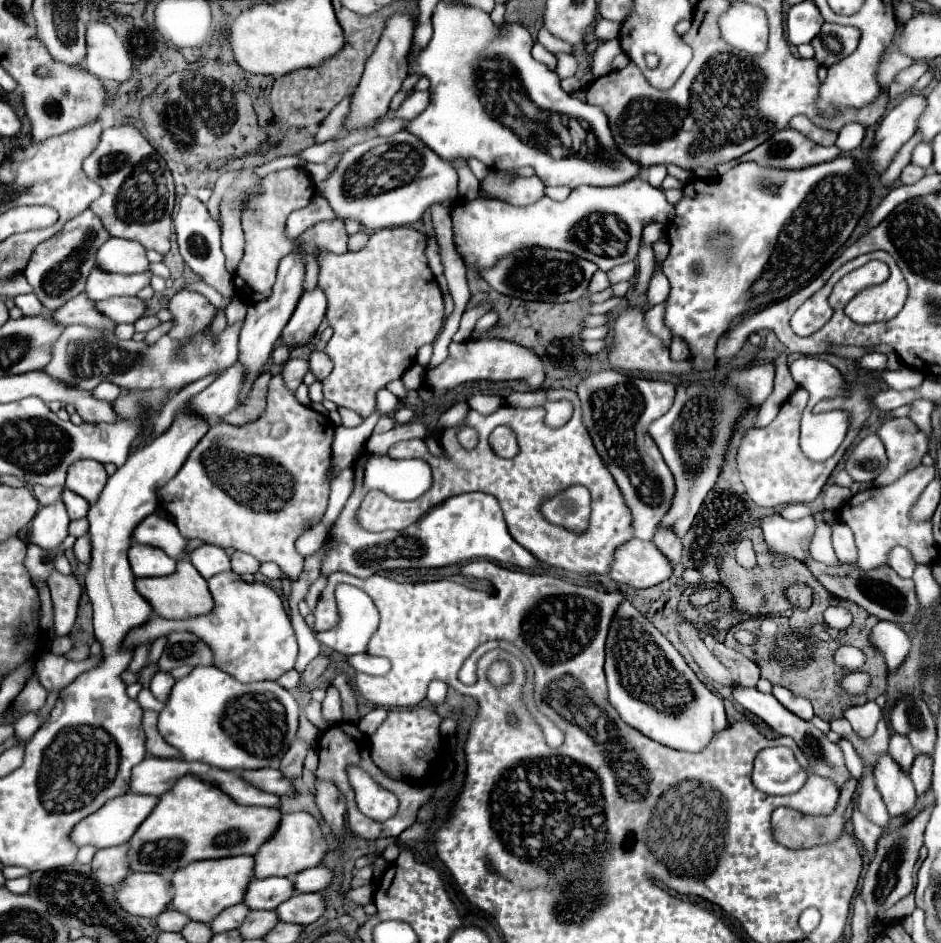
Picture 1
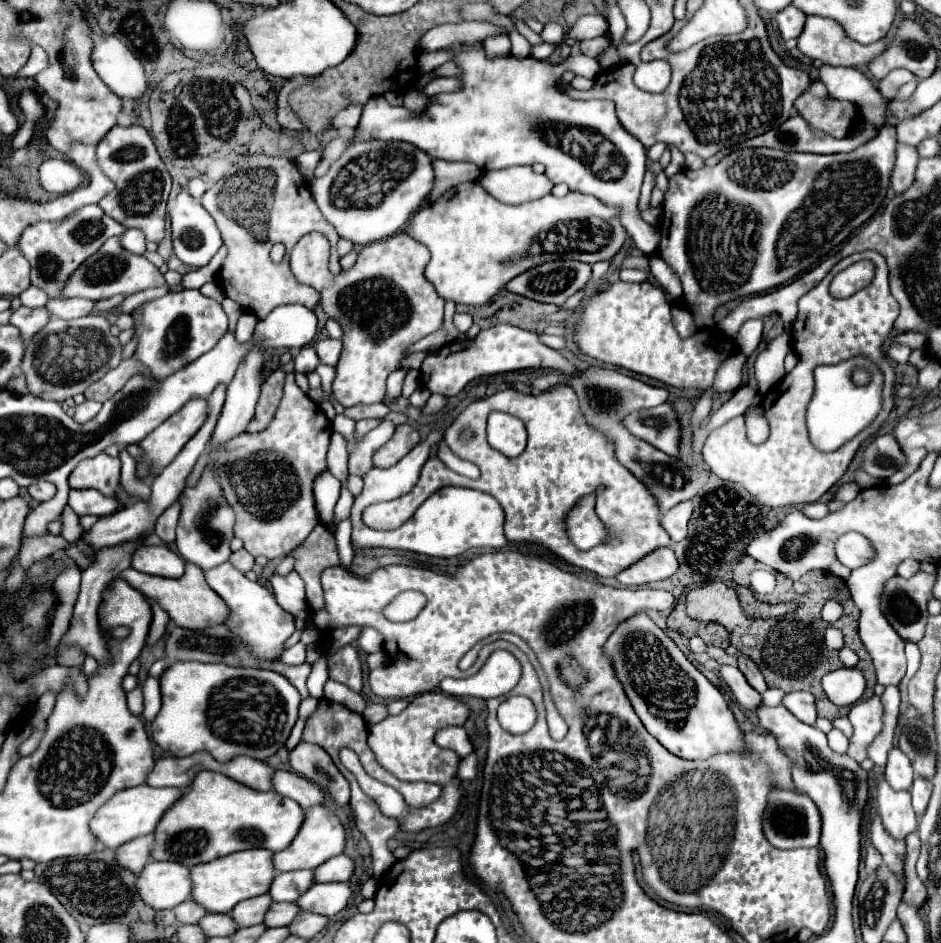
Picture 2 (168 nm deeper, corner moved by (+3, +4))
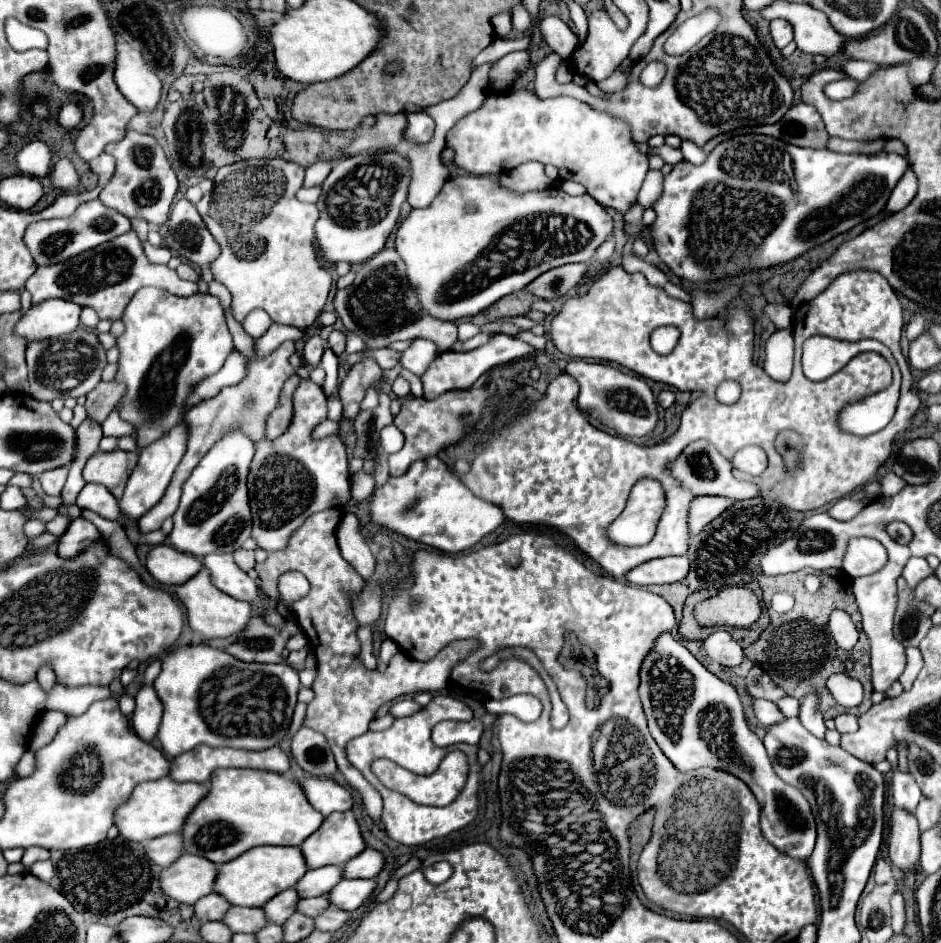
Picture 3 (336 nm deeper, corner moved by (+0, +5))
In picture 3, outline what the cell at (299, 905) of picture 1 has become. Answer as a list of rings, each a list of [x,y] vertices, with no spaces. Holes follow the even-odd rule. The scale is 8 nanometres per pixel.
[[[340,880],[326,894],[326,898],[330,900],[330,906],[352,912],[372,896],[374,886],[376,886],[374,880]]]

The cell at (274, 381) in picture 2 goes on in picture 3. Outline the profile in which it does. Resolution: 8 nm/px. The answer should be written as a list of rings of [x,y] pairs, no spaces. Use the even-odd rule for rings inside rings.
[[[290,376],[280,392],[280,400],[278,406],[274,408],[274,412],[270,412],[270,416],[266,418],[266,438],[274,440],[278,438],[282,432],[286,432],[288,424],[290,424],[290,416],[292,416],[292,392],[298,386],[300,376]]]

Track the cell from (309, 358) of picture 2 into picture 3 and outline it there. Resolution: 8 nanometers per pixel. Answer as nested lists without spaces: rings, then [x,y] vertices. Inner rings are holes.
[[[310,336],[310,338],[306,340],[304,354],[302,354],[304,364],[306,364],[306,366],[318,366],[324,348],[326,348],[326,342],[324,342],[320,336]]]

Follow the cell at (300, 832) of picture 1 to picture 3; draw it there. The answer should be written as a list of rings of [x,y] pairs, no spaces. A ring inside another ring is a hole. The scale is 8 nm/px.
[[[332,812],[326,816],[318,832],[300,844],[308,868],[320,868],[326,864],[344,866],[350,858],[366,848],[354,814]]]

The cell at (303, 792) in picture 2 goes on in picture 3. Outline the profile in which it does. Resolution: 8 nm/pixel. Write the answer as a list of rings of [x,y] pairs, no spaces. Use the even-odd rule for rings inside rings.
[[[302,778],[300,786],[306,800],[324,816],[330,812],[344,812],[352,808],[352,796],[346,788],[328,778]]]

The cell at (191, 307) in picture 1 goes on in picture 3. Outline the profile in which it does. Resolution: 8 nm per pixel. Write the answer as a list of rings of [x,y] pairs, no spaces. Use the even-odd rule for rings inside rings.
[[[142,288],[132,296],[130,304],[126,306],[122,322],[126,326],[126,332],[118,338],[120,360],[116,380],[126,384],[126,394],[118,402],[118,408],[122,410],[122,418],[130,420],[136,426],[138,448],[144,448],[146,444],[158,440],[158,436],[162,436],[170,426],[182,420],[186,394],[190,394],[192,386],[198,384],[202,378],[218,372],[234,346],[226,326],[224,308],[220,300],[212,294],[196,292],[192,296],[180,298],[160,288]]]

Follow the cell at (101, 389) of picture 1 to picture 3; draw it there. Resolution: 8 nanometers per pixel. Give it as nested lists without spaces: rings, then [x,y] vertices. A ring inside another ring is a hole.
[[[100,382],[86,398],[86,412],[88,416],[94,416],[94,420],[98,420],[102,424],[102,420],[110,414],[110,410],[122,400],[122,396],[126,394],[126,386],[122,382]]]

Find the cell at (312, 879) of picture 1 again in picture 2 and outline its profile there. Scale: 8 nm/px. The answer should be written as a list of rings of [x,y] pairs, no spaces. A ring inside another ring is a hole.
[[[347,855],[333,857],[331,861],[319,865],[319,869],[315,869],[317,881],[349,881],[353,877],[353,873],[355,873],[355,863]]]

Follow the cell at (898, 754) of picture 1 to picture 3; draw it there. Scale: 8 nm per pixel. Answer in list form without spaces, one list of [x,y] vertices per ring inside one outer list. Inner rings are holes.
[[[894,770],[890,786],[892,786],[894,804],[900,808],[906,808],[908,812],[914,812],[914,808],[918,806],[918,800],[922,798],[922,792],[920,792],[914,776],[910,776],[910,772]]]

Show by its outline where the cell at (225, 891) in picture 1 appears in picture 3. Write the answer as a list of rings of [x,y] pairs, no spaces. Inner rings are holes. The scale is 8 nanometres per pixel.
[[[258,846],[218,868],[218,876],[214,880],[214,892],[224,896],[232,906],[250,906],[252,908],[252,906],[264,904],[278,892],[292,888],[306,870],[308,868],[306,868],[306,862],[302,860],[300,848]],[[238,900],[262,900],[262,902],[238,902]]]

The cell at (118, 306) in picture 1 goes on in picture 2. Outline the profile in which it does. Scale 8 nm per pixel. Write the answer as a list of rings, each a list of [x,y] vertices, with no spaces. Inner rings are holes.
[[[51,299],[45,307],[49,309],[53,317],[69,321],[69,319],[77,319],[91,313],[93,305],[95,303],[89,299]]]

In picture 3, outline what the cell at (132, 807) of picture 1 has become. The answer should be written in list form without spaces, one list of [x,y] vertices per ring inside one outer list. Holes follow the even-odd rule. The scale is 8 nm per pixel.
[[[168,776],[154,780],[154,782],[142,782],[138,784],[130,798],[114,810],[114,826],[118,828],[120,836],[124,840],[132,842],[144,842],[162,834],[172,834],[178,832],[188,816],[188,812],[194,810],[196,802],[206,796],[208,786],[204,784],[194,784],[194,782],[174,782]]]

